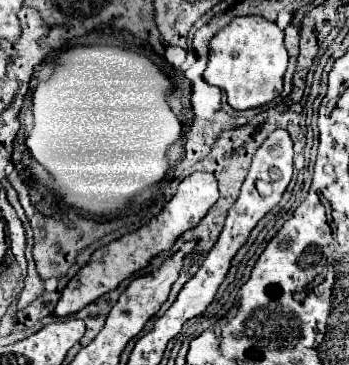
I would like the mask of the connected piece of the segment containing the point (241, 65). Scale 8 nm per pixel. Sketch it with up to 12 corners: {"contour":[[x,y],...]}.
{"contour":[[233,18],[211,38],[207,84],[235,110],[281,94],[283,30]]}

